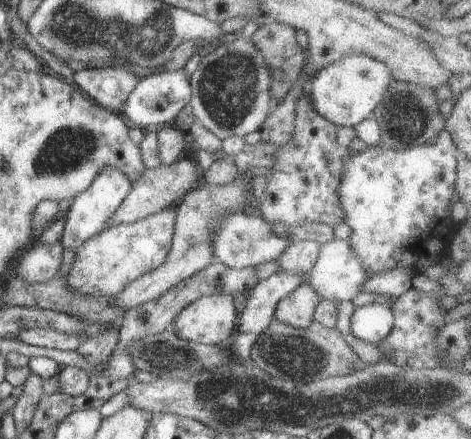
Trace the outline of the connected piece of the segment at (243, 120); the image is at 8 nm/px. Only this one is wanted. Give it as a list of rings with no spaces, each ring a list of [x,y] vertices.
[[[248,39],[218,42],[218,48],[204,55],[189,78],[189,105],[199,125],[222,141],[231,136],[245,136],[259,131],[272,111],[269,69]]]

